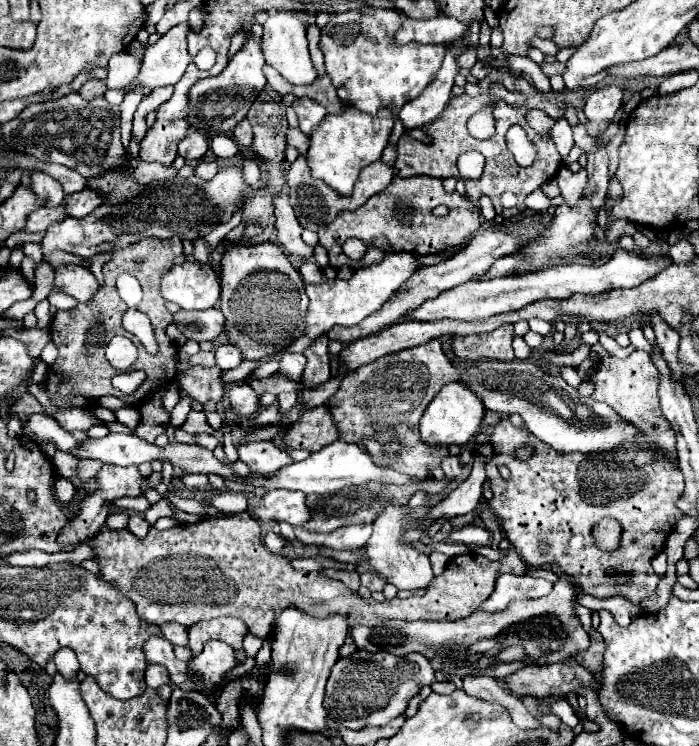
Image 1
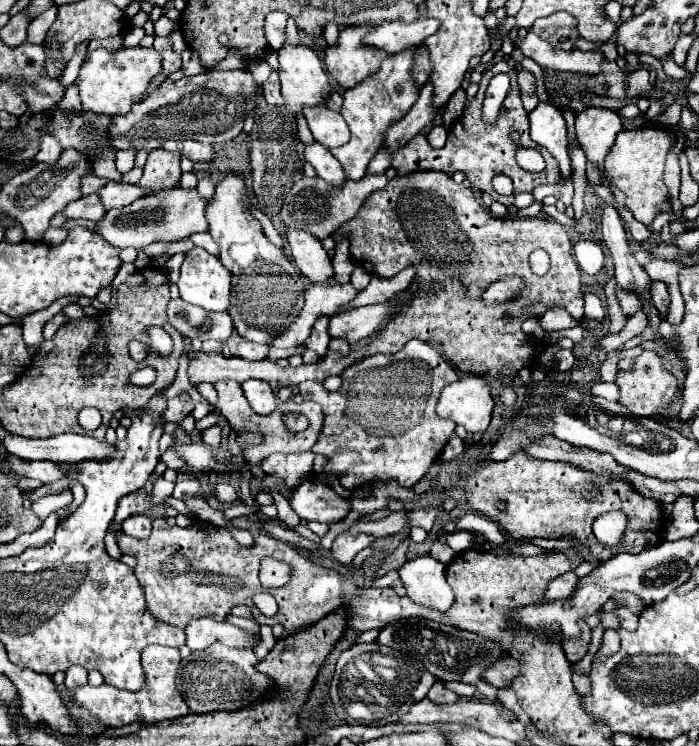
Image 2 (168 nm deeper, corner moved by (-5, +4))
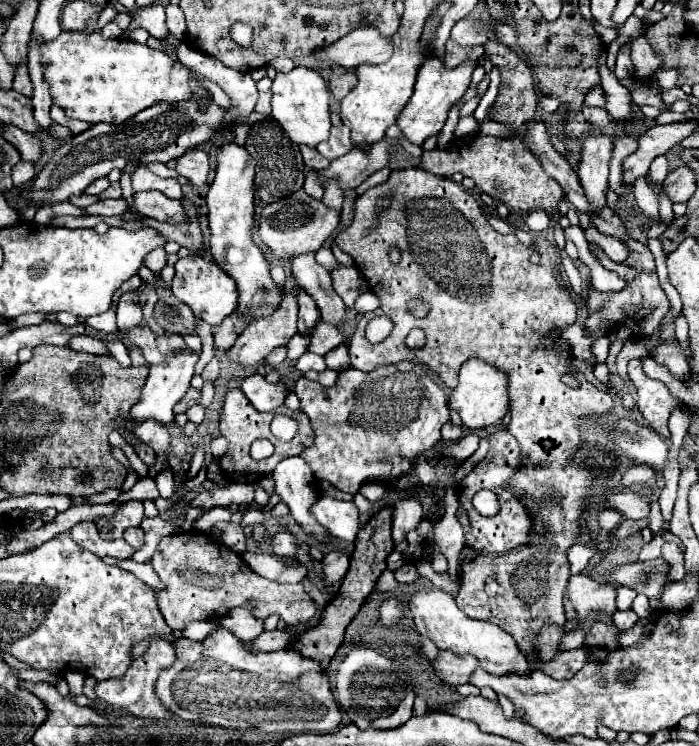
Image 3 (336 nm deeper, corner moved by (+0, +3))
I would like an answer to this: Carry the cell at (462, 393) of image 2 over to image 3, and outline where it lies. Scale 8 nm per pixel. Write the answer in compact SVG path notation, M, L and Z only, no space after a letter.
M470 359L460 369L460 381L458 381L458 387L450 393L448 407L454 409L462 417L462 423L468 429L490 427L490 425L502 421L506 411L508 411L508 407L510 407L510 399L508 399L506 387L508 387L506 373L502 373L496 367L488 367L480 359Z

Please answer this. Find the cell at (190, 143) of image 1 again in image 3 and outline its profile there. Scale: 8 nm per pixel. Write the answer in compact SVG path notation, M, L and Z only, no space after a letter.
M190 149L188 153L184 153L176 159L176 171L180 175L184 175L196 187L204 185L208 171L210 171L208 153L202 149Z

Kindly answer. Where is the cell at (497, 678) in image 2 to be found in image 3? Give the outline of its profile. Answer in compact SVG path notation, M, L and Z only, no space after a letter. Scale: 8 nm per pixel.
M440 651L440 657L434 665L436 673L450 685L458 685L458 683L470 683L470 675L478 669L476 657L472 655L464 655L458 657L454 653L448 651Z

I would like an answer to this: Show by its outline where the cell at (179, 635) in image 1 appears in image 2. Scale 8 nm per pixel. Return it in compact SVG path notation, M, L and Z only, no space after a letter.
M197 618L191 620L185 628L187 634L187 646L195 650L205 650L213 642L225 642L225 646L231 648L255 648L259 644L259 636L253 636L227 620L217 622L209 618Z

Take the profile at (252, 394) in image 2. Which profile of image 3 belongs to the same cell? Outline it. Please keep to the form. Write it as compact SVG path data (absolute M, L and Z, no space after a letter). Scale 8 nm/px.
M258 373L242 379L240 389L246 393L246 399L254 405L256 411L274 411L284 403L284 397L288 393L288 387L284 383L268 383Z

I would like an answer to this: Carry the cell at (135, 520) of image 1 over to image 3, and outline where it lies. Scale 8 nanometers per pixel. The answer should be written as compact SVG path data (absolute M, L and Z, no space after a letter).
M128 527L124 531L124 539L134 547L134 549L140 549L144 545L144 531L142 527Z

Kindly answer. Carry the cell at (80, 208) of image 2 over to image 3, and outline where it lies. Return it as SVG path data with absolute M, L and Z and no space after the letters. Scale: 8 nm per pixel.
M108 199L108 201L98 201L94 205L82 207L86 215L118 215L126 211L126 201L124 199Z

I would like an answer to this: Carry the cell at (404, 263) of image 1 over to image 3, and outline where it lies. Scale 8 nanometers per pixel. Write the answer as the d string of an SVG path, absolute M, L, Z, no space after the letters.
M286 293L280 307L270 315L262 317L254 323L250 323L236 339L236 343L230 347L228 357L238 363L238 365L258 365L264 361L264 357L274 349L274 347L286 347L290 337L296 335L296 321L298 321L298 299L296 293Z

